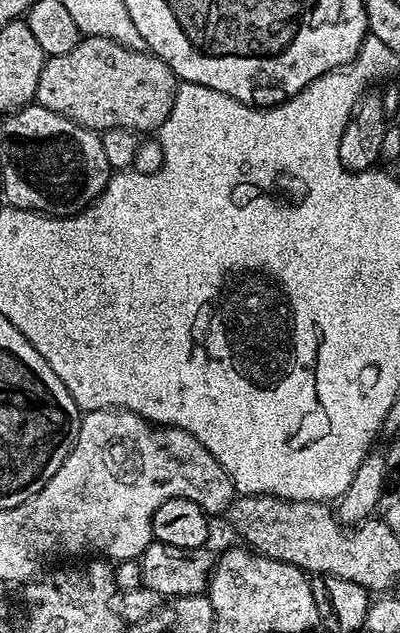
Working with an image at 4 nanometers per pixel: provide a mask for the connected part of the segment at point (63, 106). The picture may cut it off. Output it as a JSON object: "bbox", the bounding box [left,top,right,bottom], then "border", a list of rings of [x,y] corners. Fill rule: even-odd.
{"bbox":[35,35,177,133],"border":[[[89,35],[80,38],[79,44],[69,49],[69,53],[50,56],[44,63],[41,81],[37,81],[35,103],[45,109],[53,109],[53,113],[61,113],[96,133],[114,127],[124,127],[136,133],[151,133],[162,127],[170,117],[176,86],[177,76],[157,56],[143,49],[126,47],[109,37]]]}

